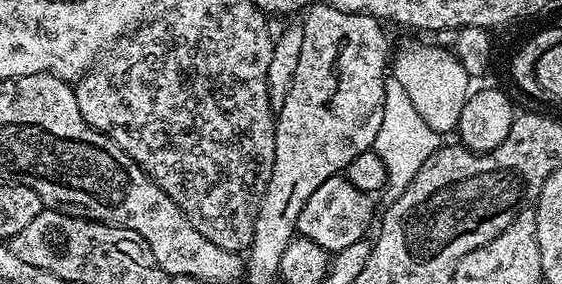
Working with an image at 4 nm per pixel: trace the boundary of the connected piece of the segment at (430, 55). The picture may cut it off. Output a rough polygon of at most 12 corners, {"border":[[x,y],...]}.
{"border":[[451,50],[393,54],[392,77],[434,132],[457,130],[472,77]]}

